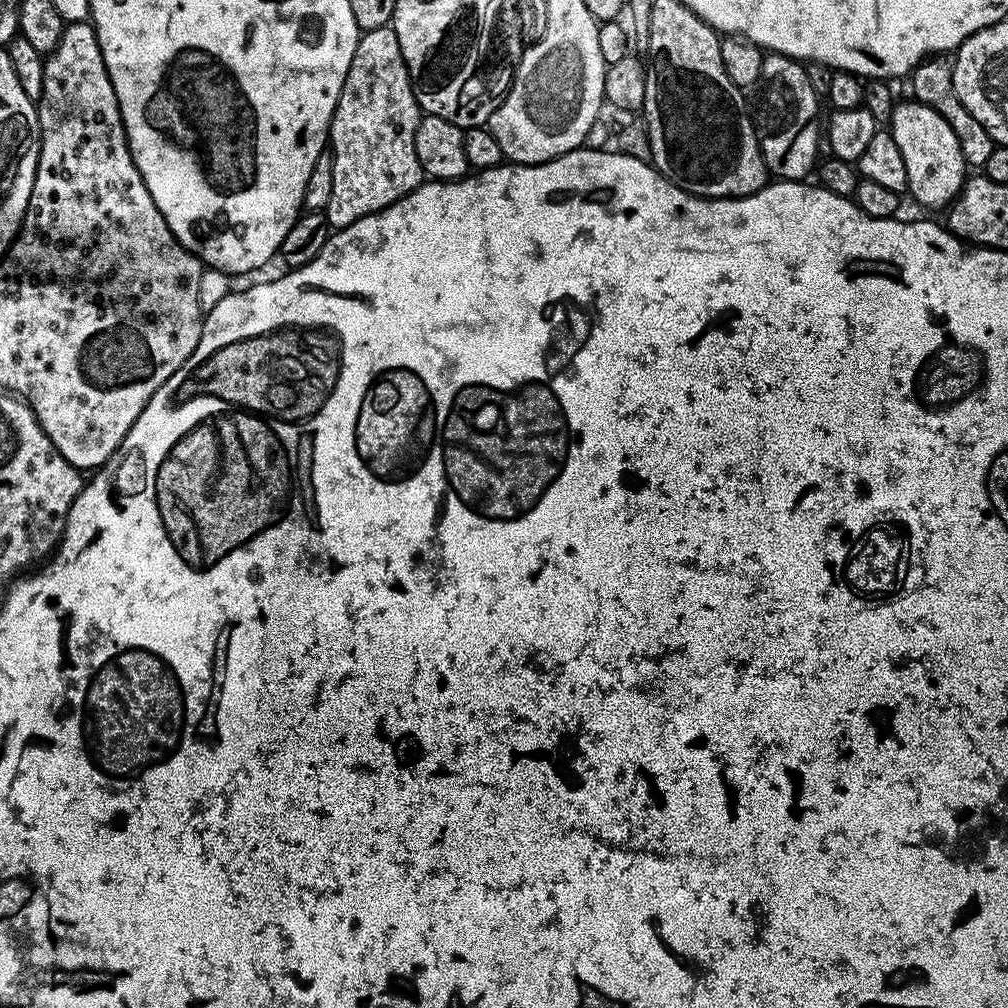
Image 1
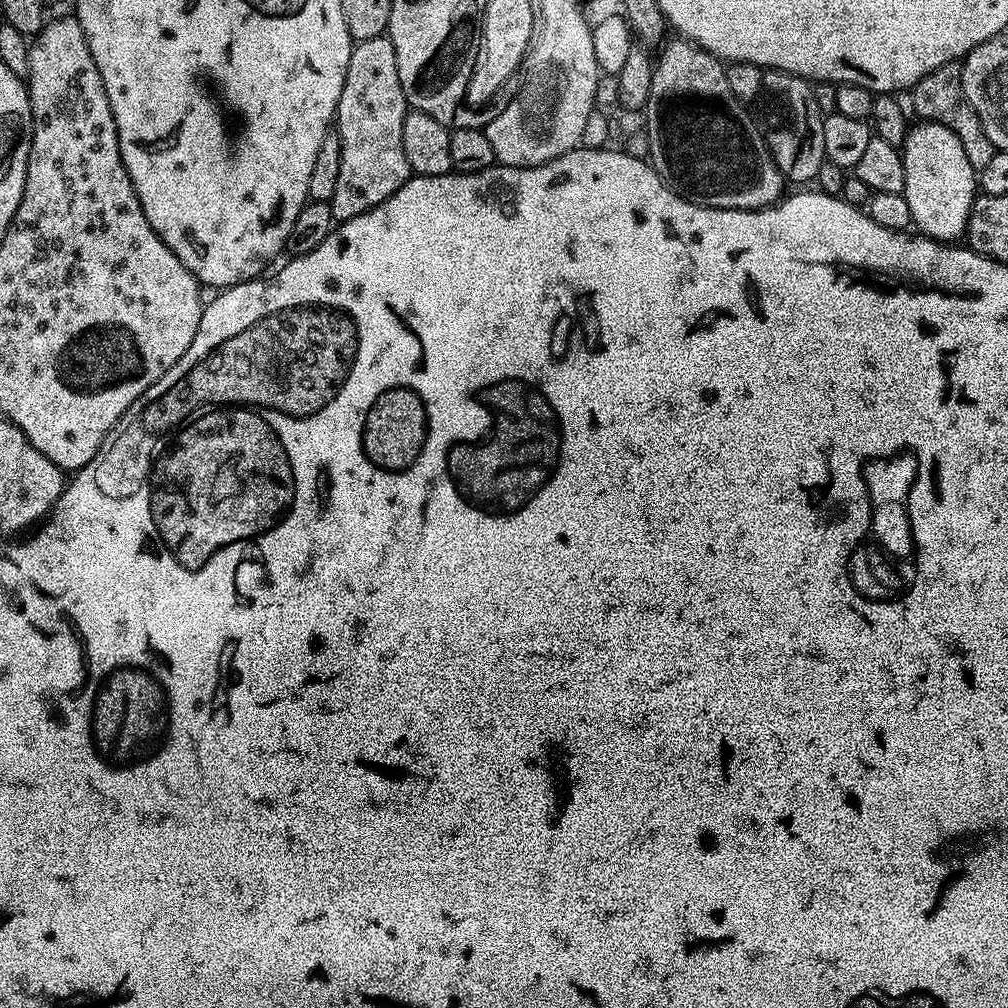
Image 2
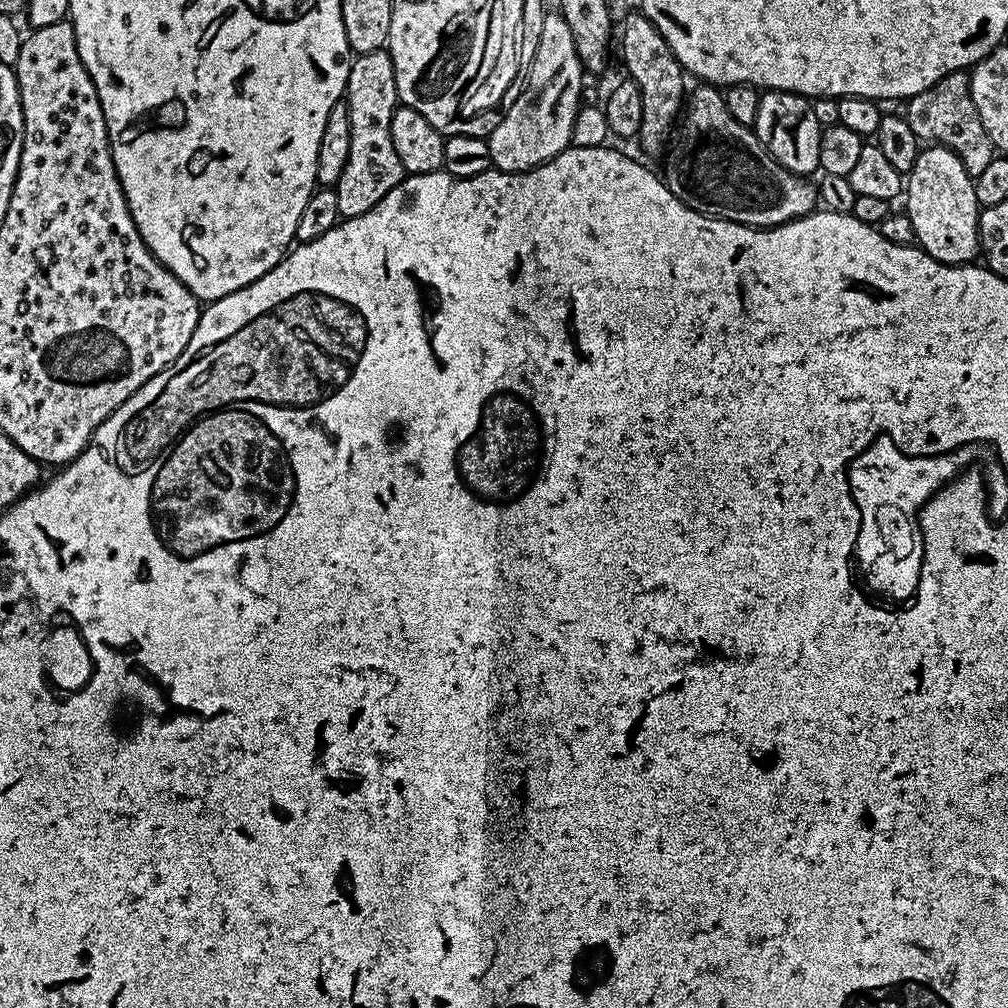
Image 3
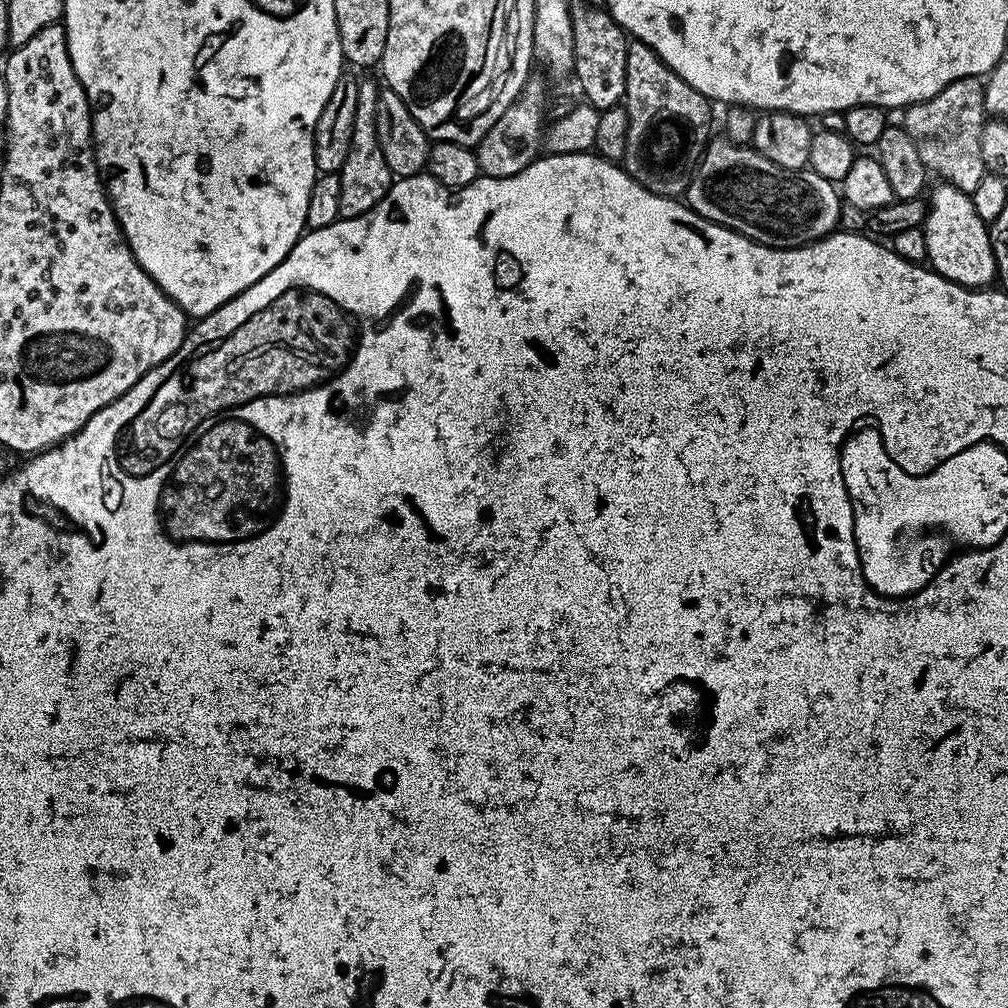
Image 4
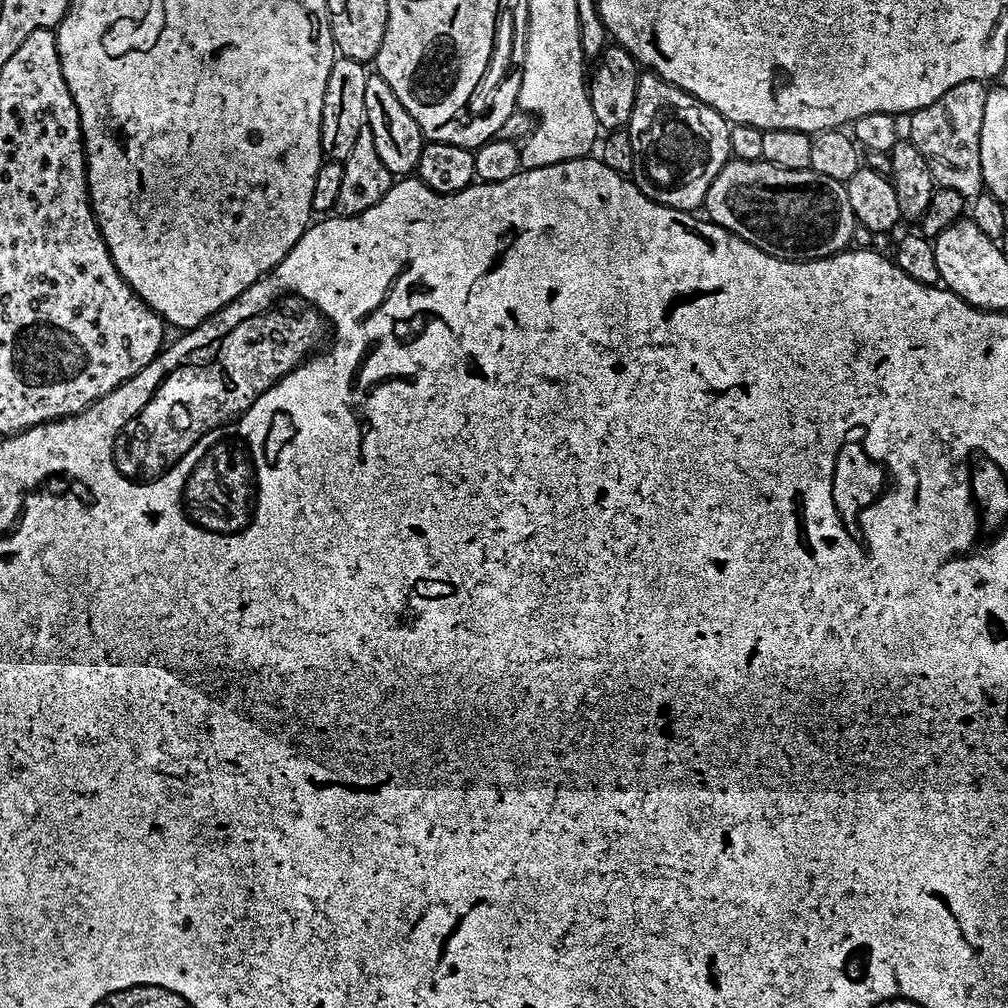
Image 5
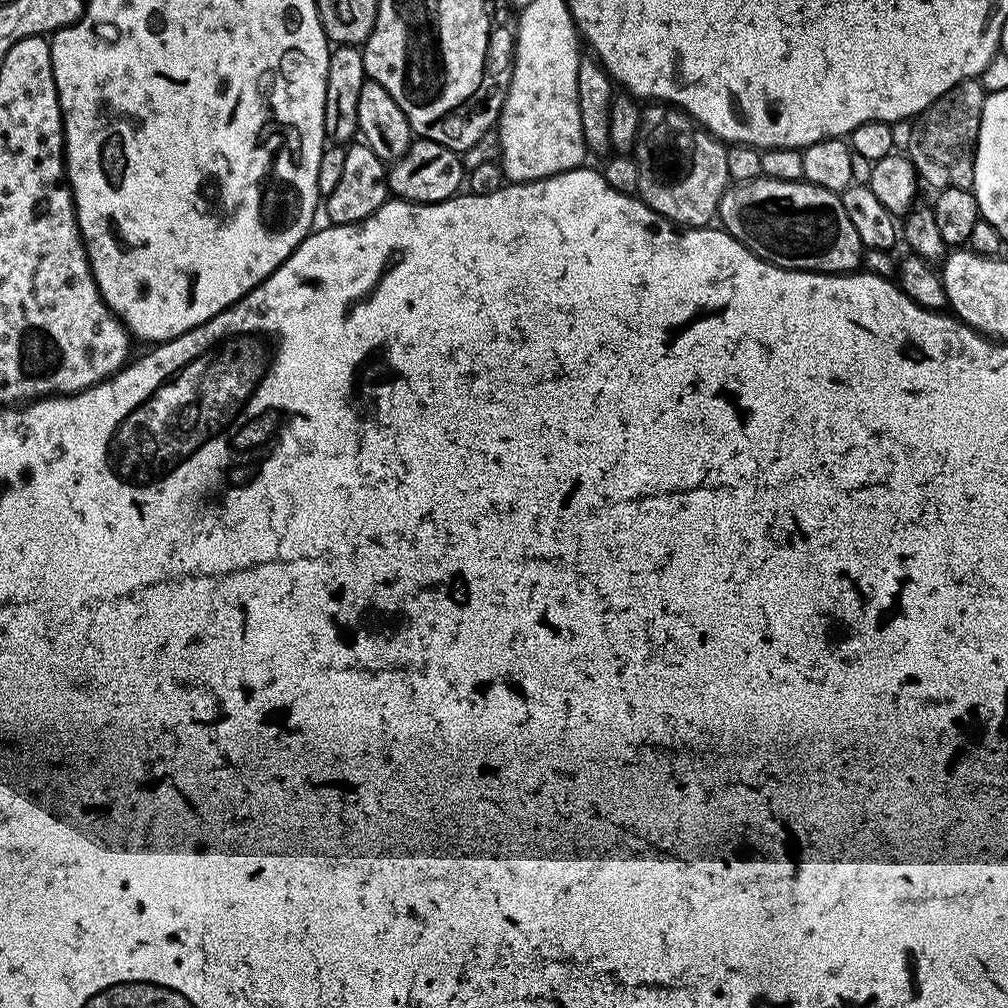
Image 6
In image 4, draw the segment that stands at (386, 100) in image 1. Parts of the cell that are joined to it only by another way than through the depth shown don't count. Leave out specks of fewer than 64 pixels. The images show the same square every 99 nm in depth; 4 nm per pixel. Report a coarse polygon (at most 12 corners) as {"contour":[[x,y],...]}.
{"contour":[[358,83],[340,219],[370,211],[394,177],[376,125],[380,88]]}

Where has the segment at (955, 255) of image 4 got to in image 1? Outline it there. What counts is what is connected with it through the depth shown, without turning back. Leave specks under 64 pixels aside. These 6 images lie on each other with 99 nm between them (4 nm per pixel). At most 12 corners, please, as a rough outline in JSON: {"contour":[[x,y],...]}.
{"contour":[[908,98],[890,131],[910,196],[947,209],[966,165],[946,118]]}

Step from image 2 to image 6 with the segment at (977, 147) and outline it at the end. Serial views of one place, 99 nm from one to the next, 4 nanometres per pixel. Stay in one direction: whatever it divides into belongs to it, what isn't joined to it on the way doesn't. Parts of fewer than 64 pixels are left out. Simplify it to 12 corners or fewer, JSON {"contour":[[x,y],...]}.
{"contour":[[958,82],[912,120],[906,156],[932,190],[971,188],[984,105]]}

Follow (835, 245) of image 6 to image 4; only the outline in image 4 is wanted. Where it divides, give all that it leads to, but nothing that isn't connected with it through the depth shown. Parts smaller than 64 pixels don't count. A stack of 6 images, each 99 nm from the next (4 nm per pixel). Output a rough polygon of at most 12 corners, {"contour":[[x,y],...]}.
{"contour":[[709,139],[686,203],[771,248],[837,231],[842,196]]}

